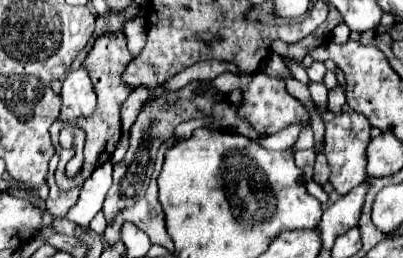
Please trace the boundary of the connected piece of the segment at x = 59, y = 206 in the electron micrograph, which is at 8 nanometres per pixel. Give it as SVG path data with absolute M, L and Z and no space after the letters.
M54 154L52 156L48 167L48 187L49 194L48 200L46 200L46 210L52 212L54 216L66 216L66 212L76 204L78 200L78 194L80 194L80 188L70 188L70 190L62 190L56 180L54 180L54 170L58 166L60 156Z

